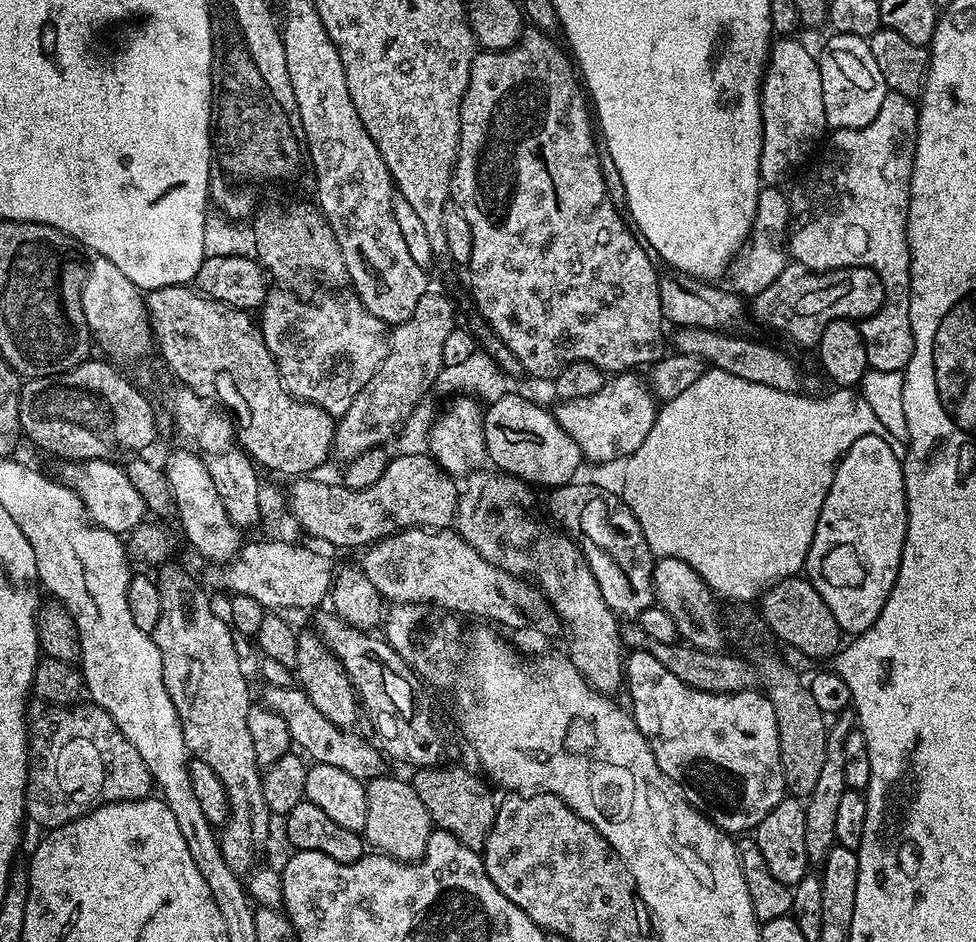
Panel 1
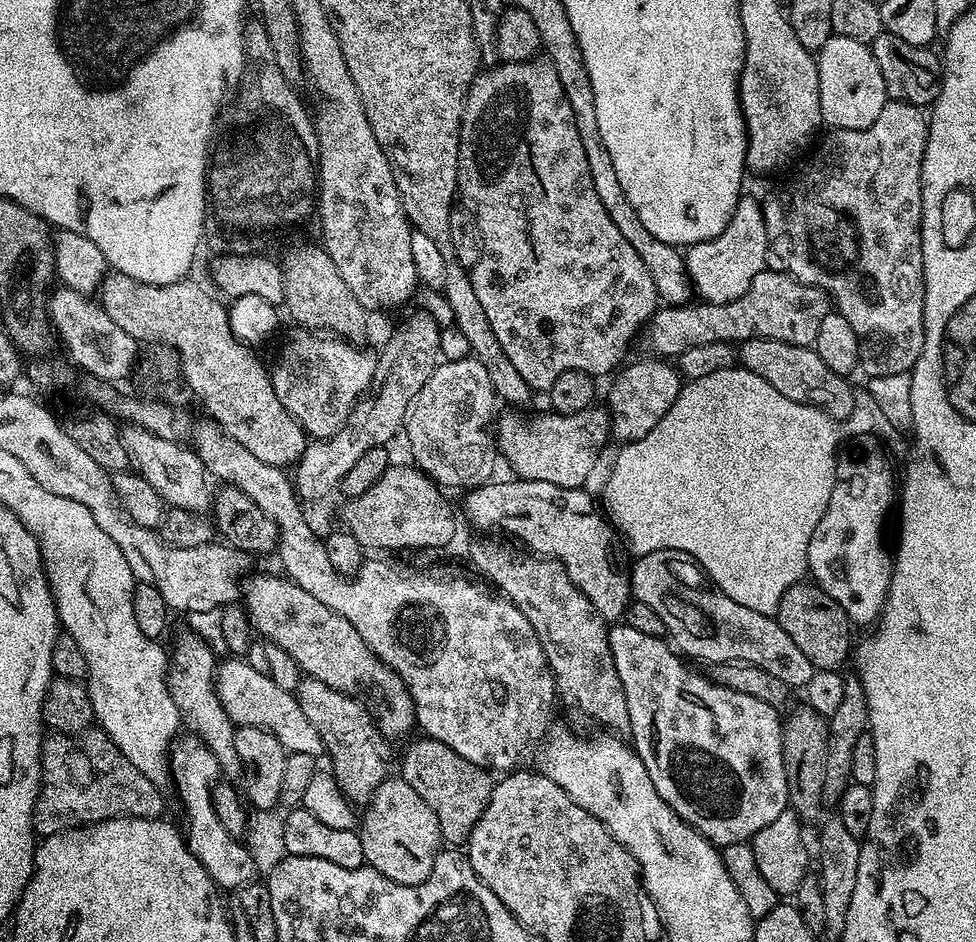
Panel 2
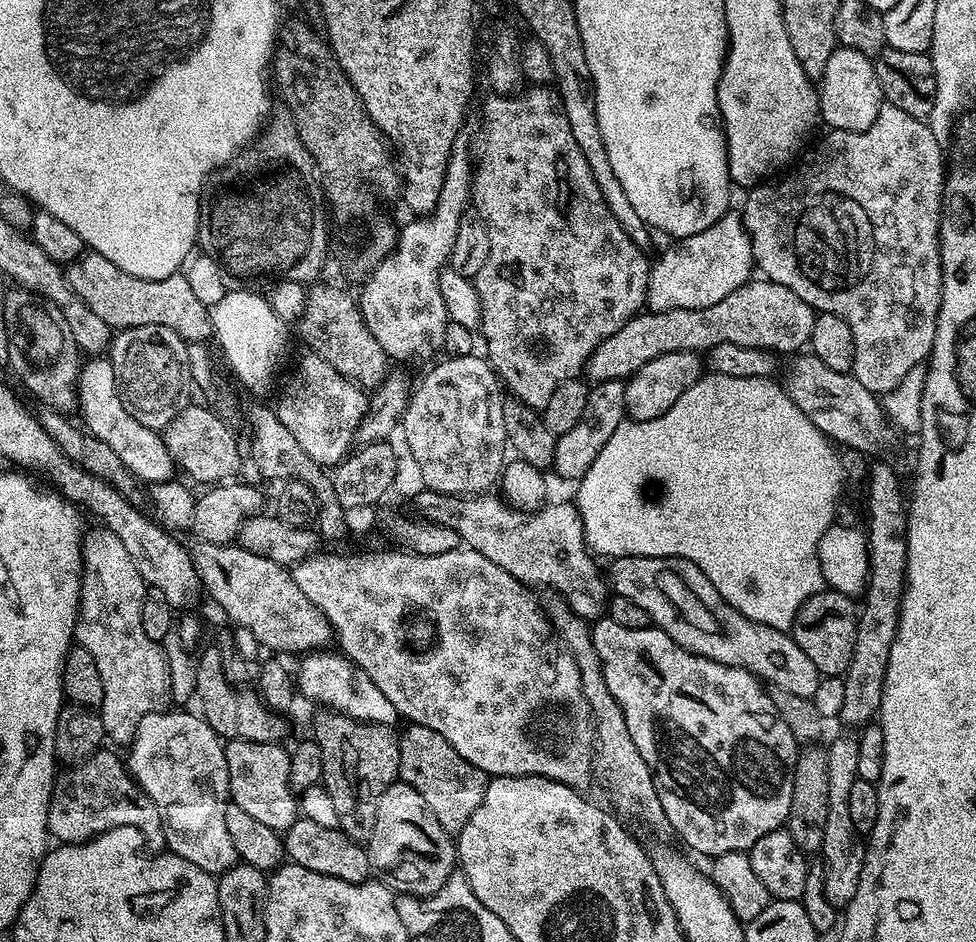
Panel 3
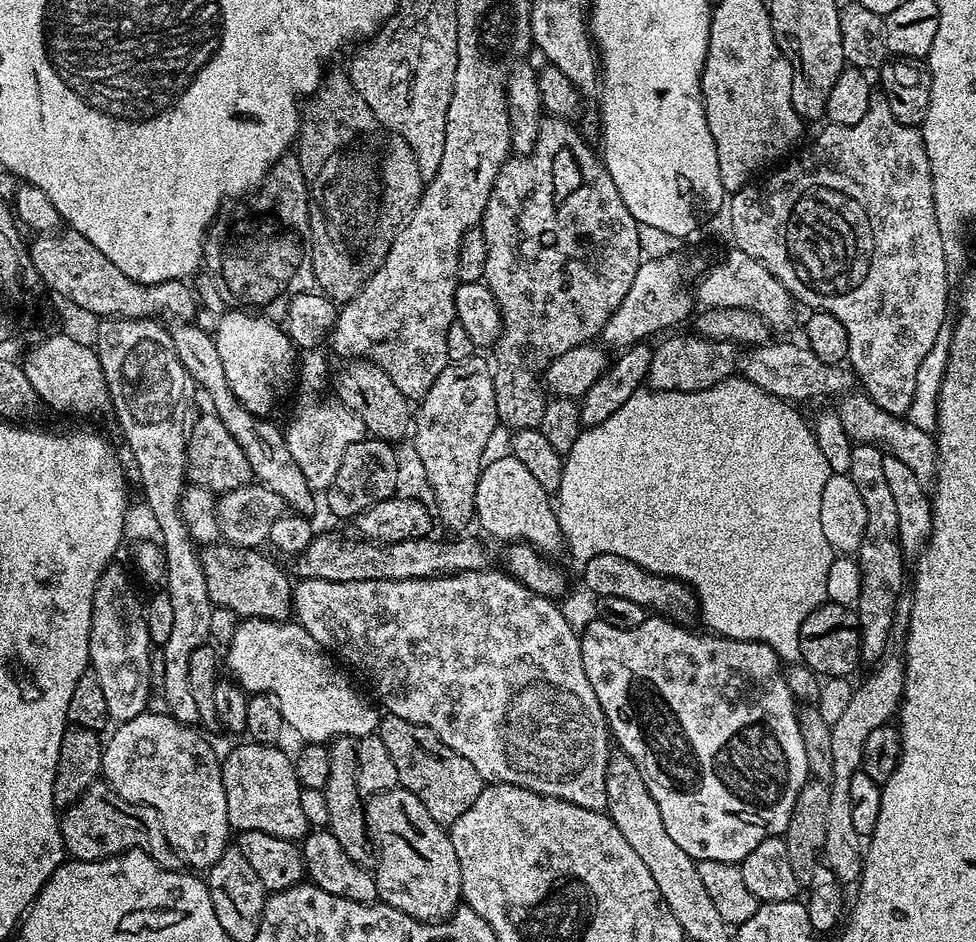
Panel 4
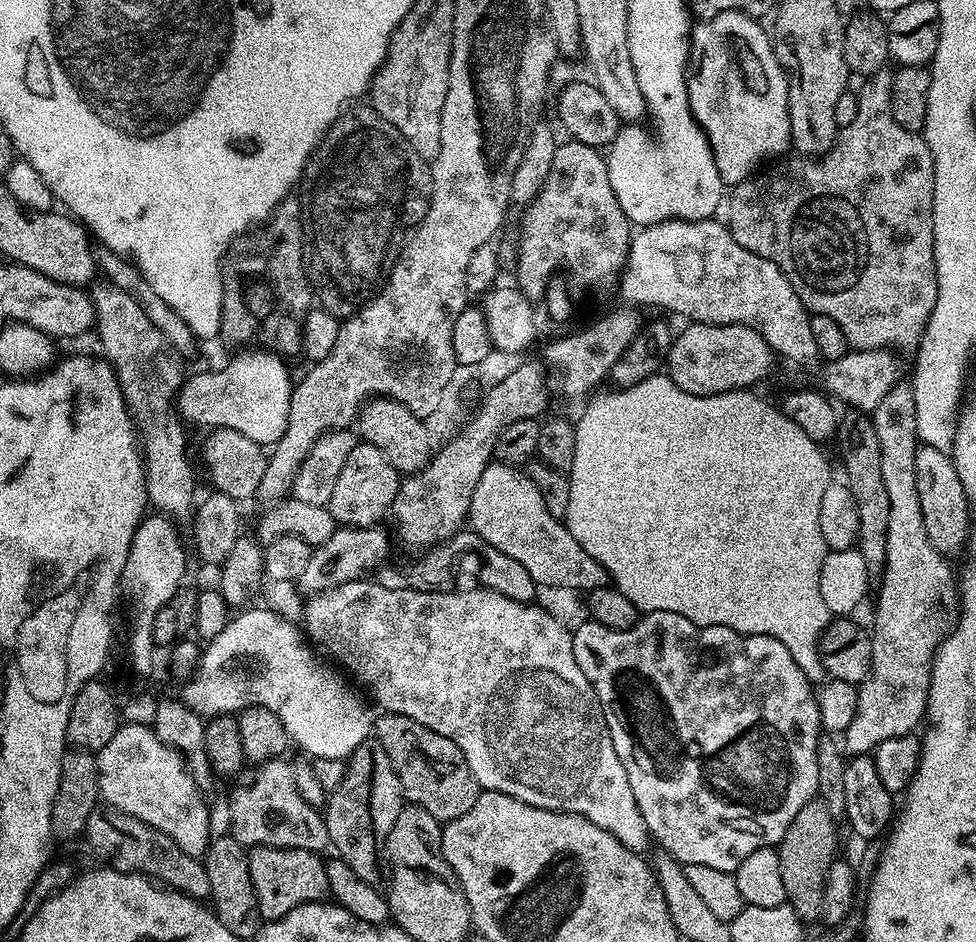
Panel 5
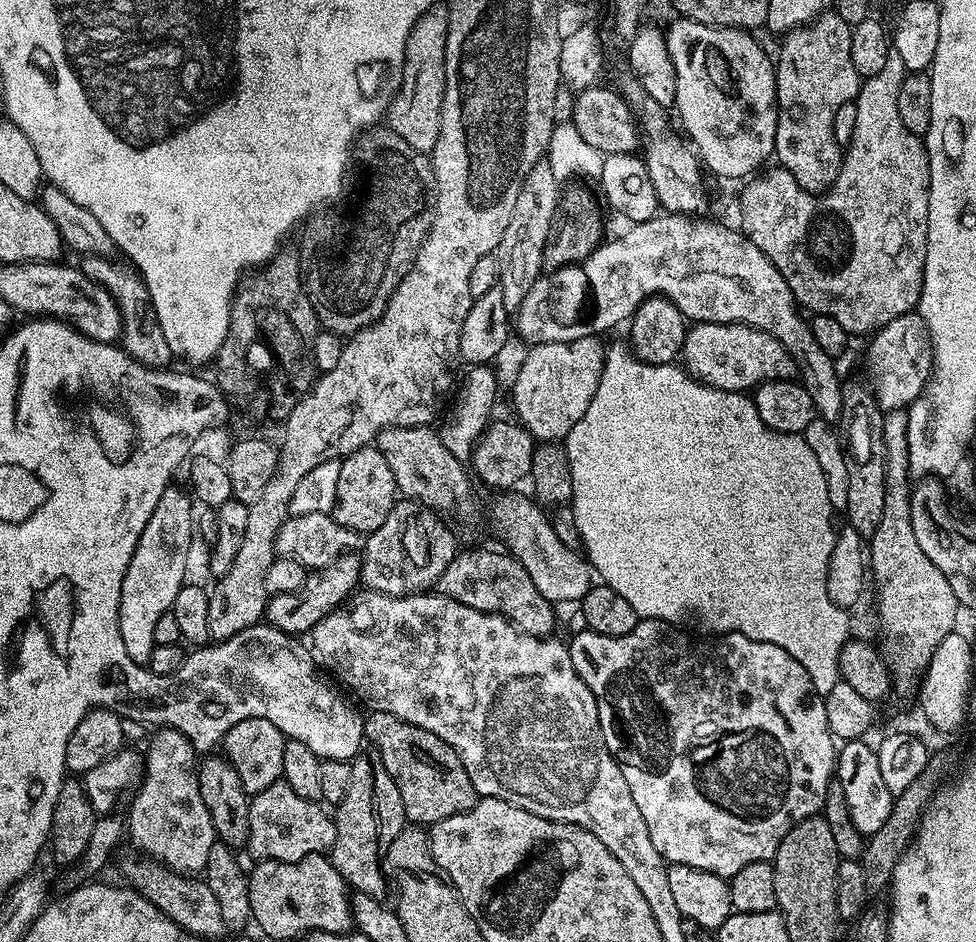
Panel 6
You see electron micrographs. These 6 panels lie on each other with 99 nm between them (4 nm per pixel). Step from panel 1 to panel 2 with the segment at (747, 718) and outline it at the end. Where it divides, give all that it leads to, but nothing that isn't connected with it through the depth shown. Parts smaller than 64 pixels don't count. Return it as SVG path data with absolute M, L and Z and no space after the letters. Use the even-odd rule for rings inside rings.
M616 622L608 628L610 654L614 654L614 666L618 670L618 678L622 678L622 690L626 690L626 706L630 710L630 743L636 753L642 758L646 770L650 774L650 782L654 782L654 790L692 829L704 836L711 844L723 846L725 844L743 844L751 841L762 826L770 826L778 814L789 811L788 783L786 782L786 766L784 765L784 729L782 716L779 711L766 702L758 702L758 698L750 698L750 694L738 694L738 690L730 690L721 684L712 683L707 675L699 676L691 672L685 661L659 636L642 634L642 630L634 630L627 622Z

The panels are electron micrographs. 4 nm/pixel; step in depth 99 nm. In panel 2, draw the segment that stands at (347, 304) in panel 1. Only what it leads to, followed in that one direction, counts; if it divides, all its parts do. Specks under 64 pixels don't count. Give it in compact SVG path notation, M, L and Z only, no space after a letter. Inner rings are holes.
M300 330L297 333L297 336L281 350L276 365L271 365L274 394L278 394L278 402L282 402L282 406L300 423L309 437L326 440L343 427L357 401L369 391L377 357L360 348L364 346L357 346L331 334L313 334L308 330Z

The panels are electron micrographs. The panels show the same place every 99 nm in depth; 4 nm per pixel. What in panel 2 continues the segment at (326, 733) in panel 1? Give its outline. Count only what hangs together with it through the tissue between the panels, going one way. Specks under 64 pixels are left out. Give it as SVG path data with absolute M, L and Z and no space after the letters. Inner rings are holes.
M221 659L216 665L216 693L233 725L254 726L266 730L274 734L274 738L278 738L278 742L282 742L288 752L323 757L325 750L322 738L318 730L314 730L310 718L302 714L302 706L296 701L295 695L282 690L282 686L278 686L278 682L274 682L268 674L258 674L258 670L254 670L254 666L250 666L247 659L227 659Z

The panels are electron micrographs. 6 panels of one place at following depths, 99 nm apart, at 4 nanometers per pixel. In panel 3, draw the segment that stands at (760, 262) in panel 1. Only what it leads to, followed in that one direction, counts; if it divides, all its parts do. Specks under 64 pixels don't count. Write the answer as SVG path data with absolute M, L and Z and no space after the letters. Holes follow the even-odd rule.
M729 210L724 213L714 226L702 230L693 236L686 236L675 241L673 248L668 248L660 256L660 261L651 265L648 274L647 307L655 311L666 311L668 308L685 308L698 310L721 302L738 287L753 279L754 261L752 258L752 239L744 229L744 218L739 211Z

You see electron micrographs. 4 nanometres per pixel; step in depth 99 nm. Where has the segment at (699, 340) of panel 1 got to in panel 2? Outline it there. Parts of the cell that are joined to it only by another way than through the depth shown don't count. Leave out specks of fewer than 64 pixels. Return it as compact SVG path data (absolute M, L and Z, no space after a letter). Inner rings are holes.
M750 338L738 348L739 367L758 374L758 378L766 378L778 394L786 394L794 402L809 404L822 408L827 416L846 418L851 414L856 392L848 385L845 377L834 374L822 358L818 358L815 347L794 346L790 342L778 342L770 338Z

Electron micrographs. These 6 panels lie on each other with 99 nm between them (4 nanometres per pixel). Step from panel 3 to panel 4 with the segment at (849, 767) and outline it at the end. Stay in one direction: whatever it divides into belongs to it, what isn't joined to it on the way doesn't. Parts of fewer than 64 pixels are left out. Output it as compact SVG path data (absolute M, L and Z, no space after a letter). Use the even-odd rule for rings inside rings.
M885 655L875 665L872 677L864 685L857 687L850 698L850 706L838 722L834 722L830 730L830 759L834 765L834 774L830 781L830 811L826 817L826 842L822 860L827 871L833 872L837 880L845 886L852 886L864 873L865 841L854 830L854 821L850 815L850 778L861 771L866 750L866 738L870 738L873 730L885 727L888 720L900 711L900 702L904 699L904 665L899 655Z

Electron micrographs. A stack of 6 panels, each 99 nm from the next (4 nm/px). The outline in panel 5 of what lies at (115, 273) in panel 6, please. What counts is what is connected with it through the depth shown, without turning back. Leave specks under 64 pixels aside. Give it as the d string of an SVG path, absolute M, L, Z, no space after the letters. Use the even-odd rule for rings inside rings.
M96 282L91 285L90 295L96 307L94 332L100 335L103 359L116 371L124 403L132 414L142 445L148 504L173 521L187 521L197 496L192 464L184 453L185 425L174 411L174 401L186 379L186 372L180 369L181 357L172 349L162 330L142 314L142 306L138 306L126 290L118 290L118 286L107 282Z

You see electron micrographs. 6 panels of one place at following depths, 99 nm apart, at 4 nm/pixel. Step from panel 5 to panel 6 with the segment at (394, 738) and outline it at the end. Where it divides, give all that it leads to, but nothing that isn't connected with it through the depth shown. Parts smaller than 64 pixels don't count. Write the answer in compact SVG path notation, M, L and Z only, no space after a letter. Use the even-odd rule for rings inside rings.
M369 711L364 716L364 739L380 753L386 770L390 770L390 778L398 786L398 794L402 794L404 815L413 825L431 826L442 822L442 818L450 818L454 814L462 814L473 808L477 802L477 794L470 782L470 774L466 774L466 766L458 758L458 754L442 738L430 734L430 730L422 730L422 726L414 726L394 714Z

